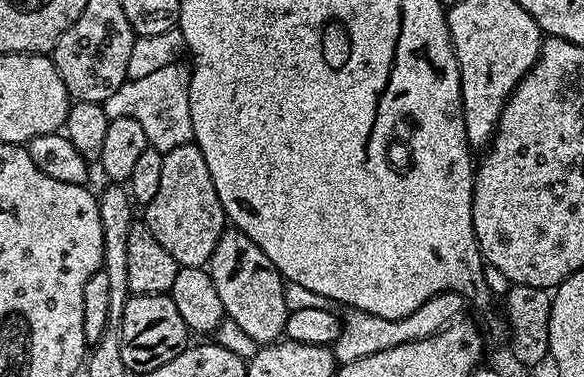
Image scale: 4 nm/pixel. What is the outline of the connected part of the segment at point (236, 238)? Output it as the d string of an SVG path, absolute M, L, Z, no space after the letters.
M234 228L224 229L223 235L217 240L217 248L213 248L209 271L221 298L223 313L233 324L237 324L237 328L242 328L260 344L275 344L284 337L283 329L289 313L283 291L285 279L273 264L273 260L269 260L269 256L265 256L265 252L261 252L261 248L257 248L257 244L253 244L253 240L245 236L245 232Z

